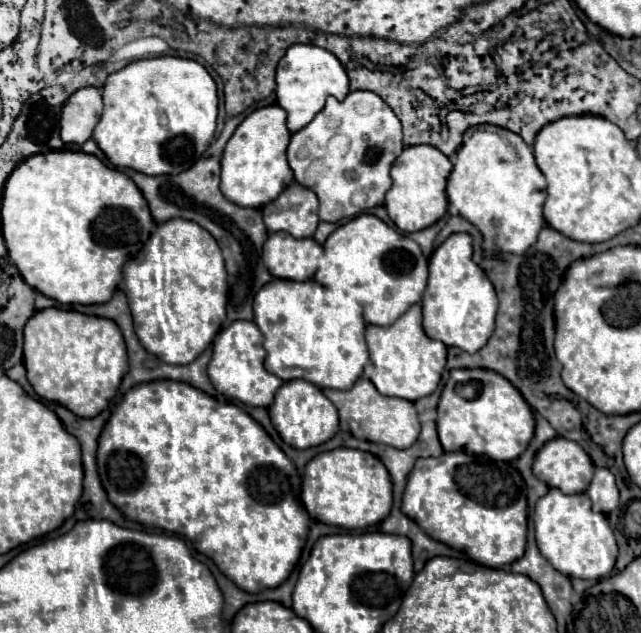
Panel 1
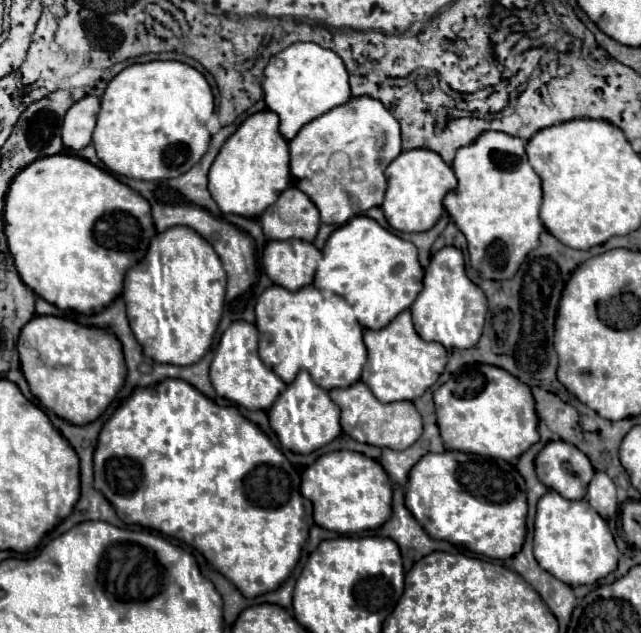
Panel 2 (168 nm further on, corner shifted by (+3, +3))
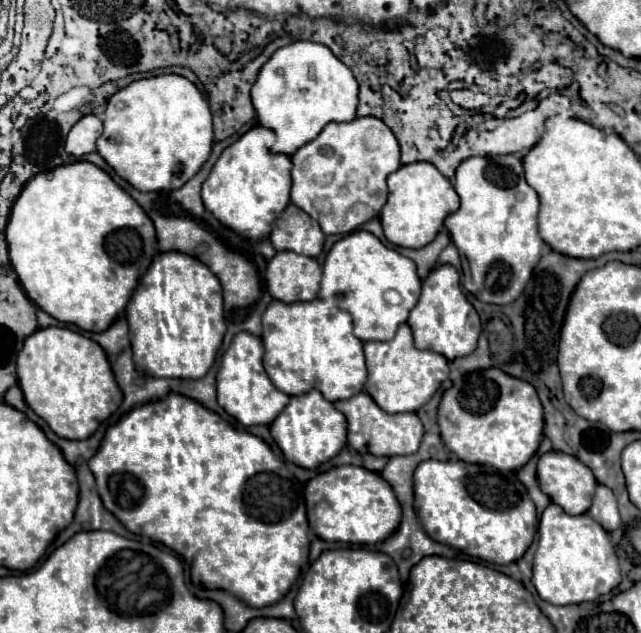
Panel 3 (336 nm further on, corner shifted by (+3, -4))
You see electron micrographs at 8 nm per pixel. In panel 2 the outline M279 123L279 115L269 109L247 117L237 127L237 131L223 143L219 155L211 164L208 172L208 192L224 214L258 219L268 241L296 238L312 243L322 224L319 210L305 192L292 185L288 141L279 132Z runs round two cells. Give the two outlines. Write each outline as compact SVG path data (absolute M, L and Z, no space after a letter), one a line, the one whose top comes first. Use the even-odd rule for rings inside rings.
M272 110L255 112L237 127L237 131L223 143L219 155L209 169L208 192L224 214L236 214L258 219L263 211L277 201L279 194L292 185L288 141L279 132L280 118Z
M289 185L277 201L263 211L258 222L268 241L306 240L313 242L322 224L311 198L295 185Z

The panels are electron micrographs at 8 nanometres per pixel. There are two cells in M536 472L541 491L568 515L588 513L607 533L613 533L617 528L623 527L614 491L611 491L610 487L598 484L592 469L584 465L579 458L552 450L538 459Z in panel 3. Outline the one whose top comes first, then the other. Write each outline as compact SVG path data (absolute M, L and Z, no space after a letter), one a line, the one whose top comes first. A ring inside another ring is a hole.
M552 450L538 459L536 472L541 491L551 498L551 502L562 507L568 515L574 516L589 512L598 482L592 469L584 465L579 458Z
M597 484L588 515L600 523L607 533L623 527L614 491L605 485Z

